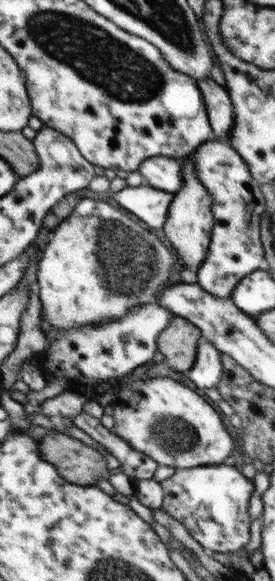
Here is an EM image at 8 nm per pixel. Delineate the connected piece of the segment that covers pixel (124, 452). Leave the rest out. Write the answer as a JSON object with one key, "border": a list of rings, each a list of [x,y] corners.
{"border":[[[82,411],[76,418],[72,418],[72,423],[105,447],[111,453],[113,461],[120,464],[124,472],[134,481],[146,478],[153,479],[154,471],[159,466],[157,461],[145,453],[131,448],[131,445],[118,437],[118,434],[106,429],[100,419]]]}

